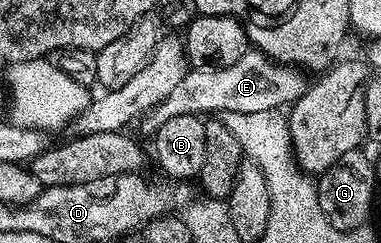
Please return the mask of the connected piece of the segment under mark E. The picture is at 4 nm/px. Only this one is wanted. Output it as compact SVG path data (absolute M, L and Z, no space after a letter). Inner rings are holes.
M247 50L240 62L232 62L232 66L223 68L190 68L180 78L172 94L161 100L144 116L140 125L146 134L153 134L168 118L181 116L202 116L203 114L256 114L256 110L281 109L293 105L307 90L307 81L302 81L303 73L293 67L279 64L264 55L261 50Z

